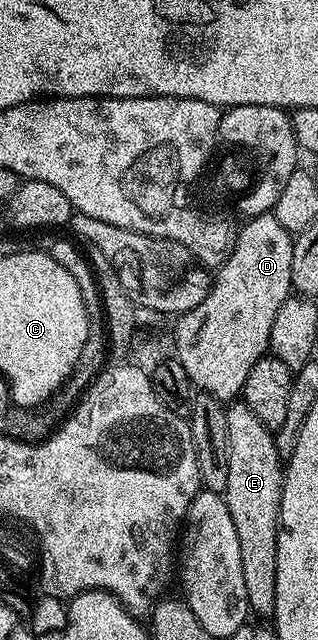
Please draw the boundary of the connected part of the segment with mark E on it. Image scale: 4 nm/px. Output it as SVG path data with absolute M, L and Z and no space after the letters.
M237 399L226 408L227 443L227 487L224 491L227 511L235 522L235 531L239 534L239 555L243 559L243 580L247 586L247 599L250 610L261 619L268 618L275 607L275 559L277 558L277 531L281 528L281 482L283 480L283 459L277 450L274 430L268 429L255 416L255 411L247 407L244 401Z

